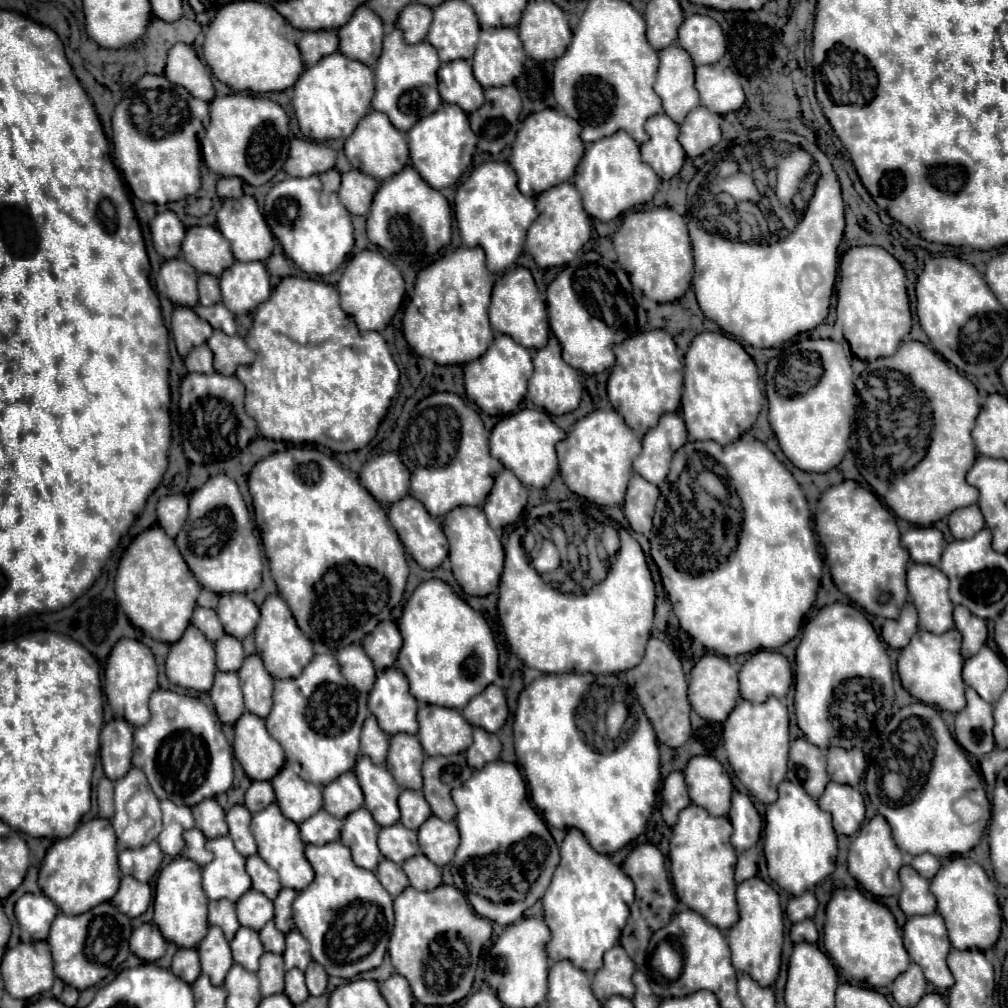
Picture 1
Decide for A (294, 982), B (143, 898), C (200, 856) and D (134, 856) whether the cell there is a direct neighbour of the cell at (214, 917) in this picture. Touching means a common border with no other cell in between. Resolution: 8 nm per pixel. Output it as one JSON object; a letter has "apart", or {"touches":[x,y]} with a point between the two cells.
{"A":"apart","B":"apart","C":"apart","D":"apart"}

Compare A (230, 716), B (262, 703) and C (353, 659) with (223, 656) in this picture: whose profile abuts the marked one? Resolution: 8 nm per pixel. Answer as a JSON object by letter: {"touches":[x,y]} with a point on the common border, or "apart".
{"A":{"touches":[226,671]},"B":{"touches":[241,664]},"C":"apart"}

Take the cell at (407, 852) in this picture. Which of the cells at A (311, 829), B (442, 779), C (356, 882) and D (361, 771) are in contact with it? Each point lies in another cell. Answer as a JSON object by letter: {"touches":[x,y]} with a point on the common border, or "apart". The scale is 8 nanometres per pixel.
{"A":"apart","B":"apart","C":"apart","D":{"touches":[390,825]}}

